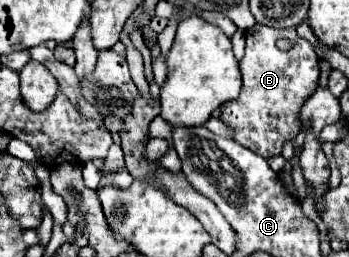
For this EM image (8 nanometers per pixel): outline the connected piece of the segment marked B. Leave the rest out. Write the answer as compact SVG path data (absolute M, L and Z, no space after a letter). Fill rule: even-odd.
M255 24L245 32L245 56L239 62L243 74L243 90L233 100L221 106L221 122L231 128L233 140L253 150L263 158L279 156L287 140L295 140L301 130L299 110L305 98L315 90L319 80L319 60L313 46L299 38L295 28L275 30ZM275 40L293 40L293 48L281 52Z

